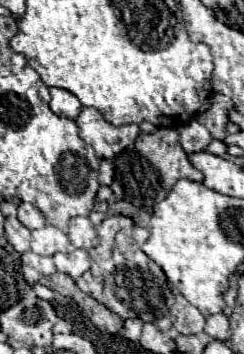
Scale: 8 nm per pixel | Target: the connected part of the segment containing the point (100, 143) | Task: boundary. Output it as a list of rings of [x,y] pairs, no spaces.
[[[83,107],[79,117],[79,137],[89,143],[101,159],[111,159],[119,155],[127,145],[131,145],[141,133],[137,125],[115,127],[103,119],[103,115],[93,107]]]

